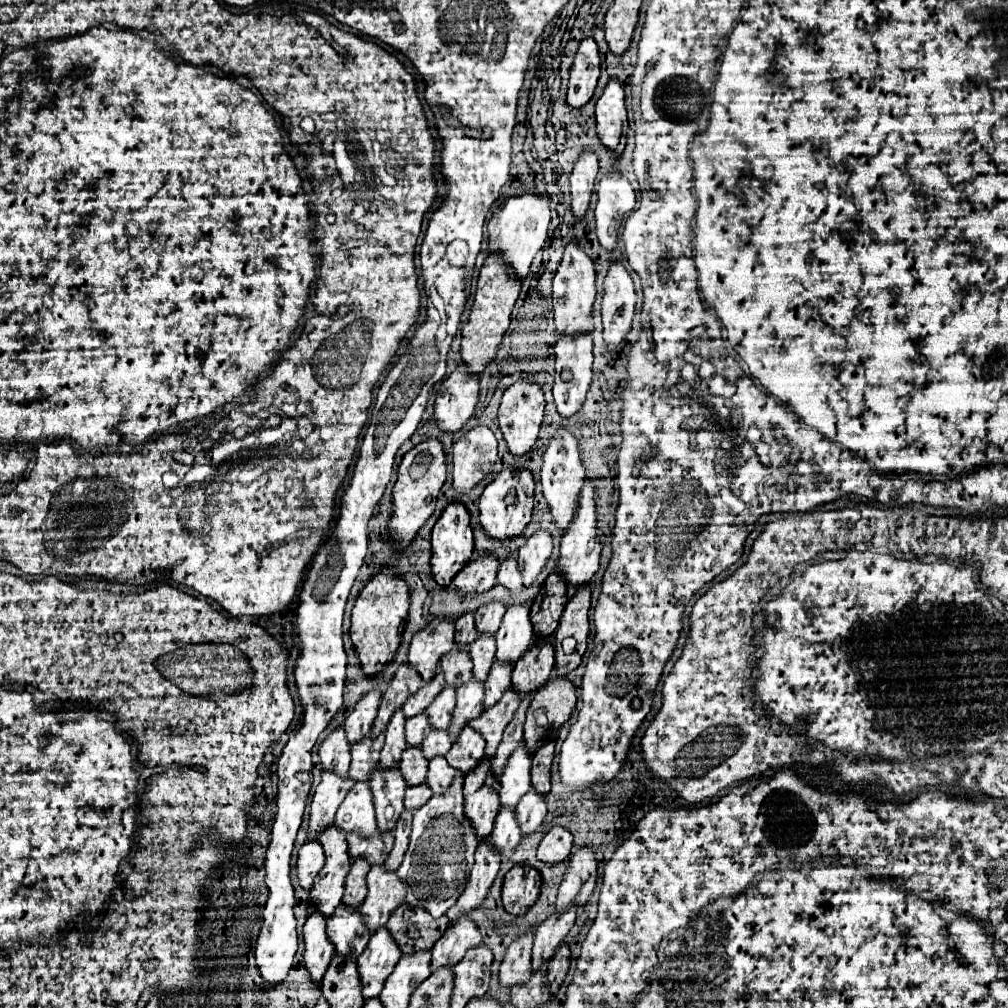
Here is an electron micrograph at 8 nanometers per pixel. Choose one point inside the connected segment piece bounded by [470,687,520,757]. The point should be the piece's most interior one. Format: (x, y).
(493, 721)

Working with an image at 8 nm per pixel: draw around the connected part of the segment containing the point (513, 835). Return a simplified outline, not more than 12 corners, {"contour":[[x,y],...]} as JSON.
{"contour":[[502,807],[490,835],[492,845],[510,857],[520,839],[514,811]]}

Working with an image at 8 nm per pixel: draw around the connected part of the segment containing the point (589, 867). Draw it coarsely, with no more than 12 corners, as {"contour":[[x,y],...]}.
{"contour":[[574,847],[558,887],[556,911],[588,903],[598,861],[592,847]]}

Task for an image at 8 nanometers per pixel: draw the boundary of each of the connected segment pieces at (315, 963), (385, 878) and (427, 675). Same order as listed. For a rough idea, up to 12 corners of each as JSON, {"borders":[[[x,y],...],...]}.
{"borders":[[[310,911],[302,933],[304,965],[320,983],[334,947],[326,935],[326,917]],[[384,865],[370,867],[360,907],[374,933],[404,901],[406,883]],[[432,619],[410,641],[424,681],[454,649],[454,619]]]}

